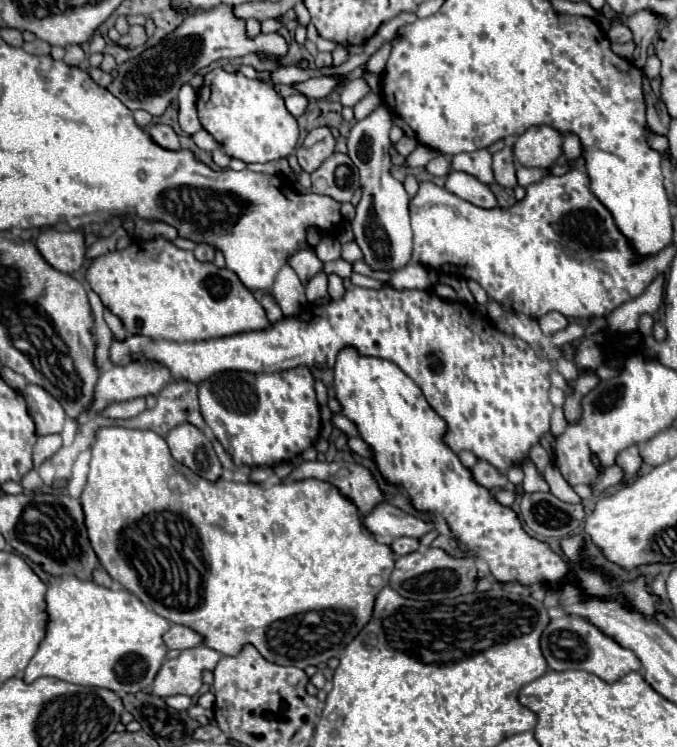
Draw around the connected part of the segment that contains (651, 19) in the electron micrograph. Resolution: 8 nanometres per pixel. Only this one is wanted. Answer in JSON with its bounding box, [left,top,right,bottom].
[624,11,660,71]

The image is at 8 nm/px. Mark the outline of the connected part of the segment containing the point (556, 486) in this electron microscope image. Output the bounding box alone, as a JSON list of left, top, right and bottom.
[544,467,580,503]

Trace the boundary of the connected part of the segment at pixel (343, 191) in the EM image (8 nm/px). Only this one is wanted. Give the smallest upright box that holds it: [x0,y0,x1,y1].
[312,153,358,203]

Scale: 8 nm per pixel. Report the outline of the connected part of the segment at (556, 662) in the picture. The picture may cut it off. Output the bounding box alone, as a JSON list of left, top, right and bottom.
[540,615,642,683]

